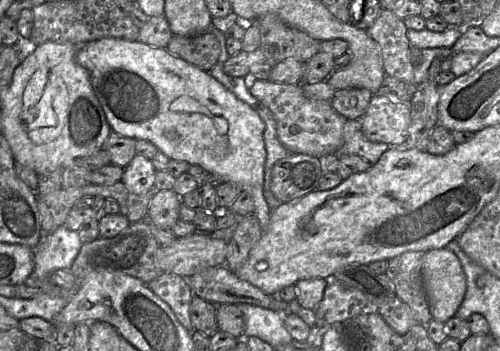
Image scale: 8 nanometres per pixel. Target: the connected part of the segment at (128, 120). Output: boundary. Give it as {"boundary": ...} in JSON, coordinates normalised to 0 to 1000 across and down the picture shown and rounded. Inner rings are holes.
{"boundary":[[[202,108],[174,120],[158,131],[152,174],[178,205],[184,248],[226,376],[258,393],[294,399],[340,456],[398,470],[448,519],[474,524],[484,544],[502,556],[510,587],[506,613],[524,661],[534,652],[544,598],[526,550],[534,444],[528,405],[530,350],[508,308],[476,282],[418,205],[372,177],[332,137],[308,134],[276,114]],[[444,385],[456,390],[456,425],[448,444],[434,444],[430,413],[442,402]]]}

